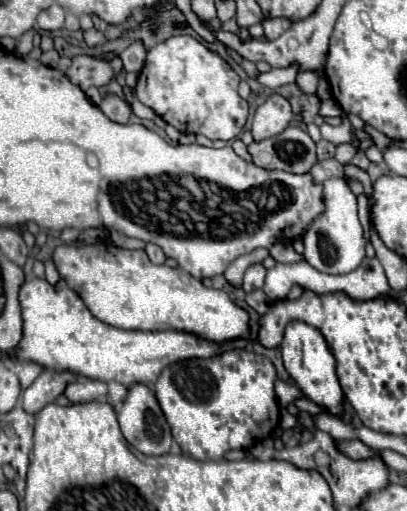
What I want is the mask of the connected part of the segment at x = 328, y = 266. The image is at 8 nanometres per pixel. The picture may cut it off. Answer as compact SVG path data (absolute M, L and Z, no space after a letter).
M330 178L324 182L326 212L310 226L304 236L304 260L326 274L348 274L364 260L364 228L356 212L356 196L352 194L346 178Z

